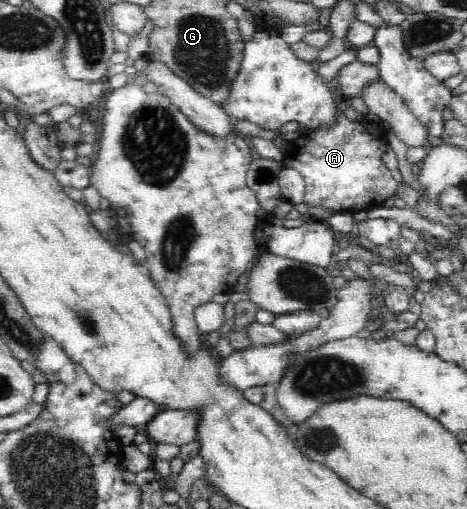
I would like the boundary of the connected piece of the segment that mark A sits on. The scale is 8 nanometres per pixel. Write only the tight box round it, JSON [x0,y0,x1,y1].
[282,110,398,214]

